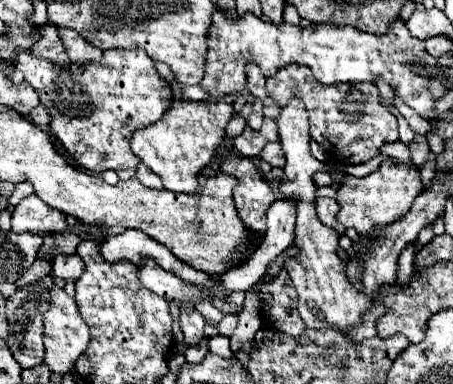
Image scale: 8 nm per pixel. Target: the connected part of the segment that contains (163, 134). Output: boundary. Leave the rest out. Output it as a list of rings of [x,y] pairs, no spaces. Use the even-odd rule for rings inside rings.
[[[230,96],[218,102],[174,100],[158,122],[132,134],[132,152],[140,158],[140,162],[144,162],[154,174],[162,178],[166,190],[196,194],[198,170],[206,168],[218,156],[232,112],[234,108]]]

